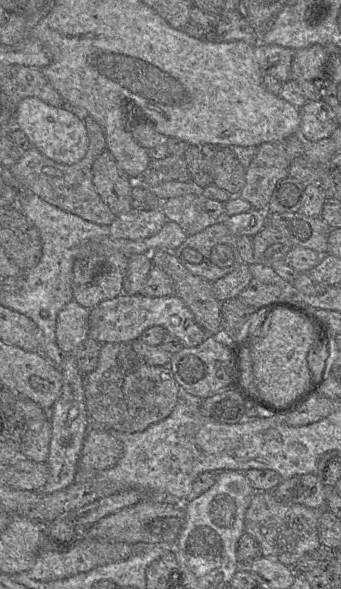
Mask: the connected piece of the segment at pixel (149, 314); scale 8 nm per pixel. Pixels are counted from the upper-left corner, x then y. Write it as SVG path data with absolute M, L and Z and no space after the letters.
M120 294L113 299L98 303L89 310L89 338L99 343L132 342L152 326L163 326L167 333L178 337L185 347L195 347L207 337L206 331L197 323L194 314L177 295L149 297L142 294Z

